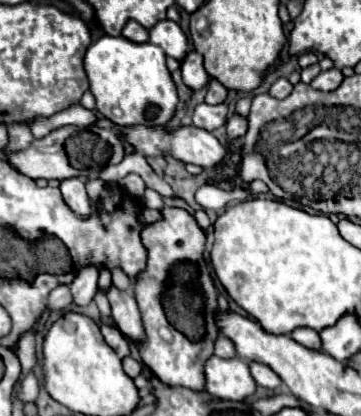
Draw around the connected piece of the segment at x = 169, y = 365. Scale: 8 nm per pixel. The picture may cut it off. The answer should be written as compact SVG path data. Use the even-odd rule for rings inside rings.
M163 208L163 220L145 226L141 238L145 248L149 250L149 262L147 270L135 280L135 298L143 316L143 324L147 330L147 340L139 344L139 352L143 362L153 370L153 374L169 386L183 386L193 388L193 392L205 390L205 360L213 354L213 342L219 336L219 329L215 323L215 312L206 313L204 324L206 325L205 339L199 342L185 340L181 332L175 329L167 320L162 305L162 297L165 294L165 281L170 277L170 272L184 261L197 266L205 265L203 250L205 250L205 234L195 222L191 214L179 208Z

